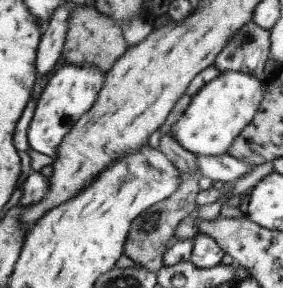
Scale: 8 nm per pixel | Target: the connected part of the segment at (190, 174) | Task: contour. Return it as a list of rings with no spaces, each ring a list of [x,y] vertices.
[[[181,95],[158,129],[160,132],[158,150],[163,155],[166,155],[171,160],[171,163],[176,165],[176,168],[180,171],[180,178],[182,180],[179,182],[177,189],[169,197],[148,207],[143,213],[135,217],[129,226],[130,230],[127,232],[123,246],[123,255],[126,255],[129,259],[132,259],[135,263],[140,264],[149,271],[157,271],[162,266],[162,255],[169,247],[175,226],[187,214],[195,211],[194,199],[199,191],[197,180],[200,178],[198,173],[196,173],[196,158],[193,154],[184,150],[184,147],[180,146],[180,143],[176,142],[175,138],[170,136],[172,124],[180,120],[181,114],[185,111],[189,103],[190,95]]]

